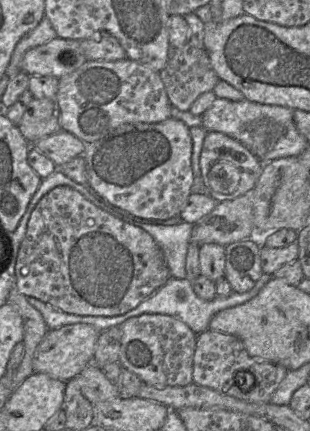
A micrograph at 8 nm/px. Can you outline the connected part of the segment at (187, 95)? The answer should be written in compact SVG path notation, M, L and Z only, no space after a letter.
M186 43L176 49L159 72L172 106L188 111L203 93L212 91L220 80L205 48Z

